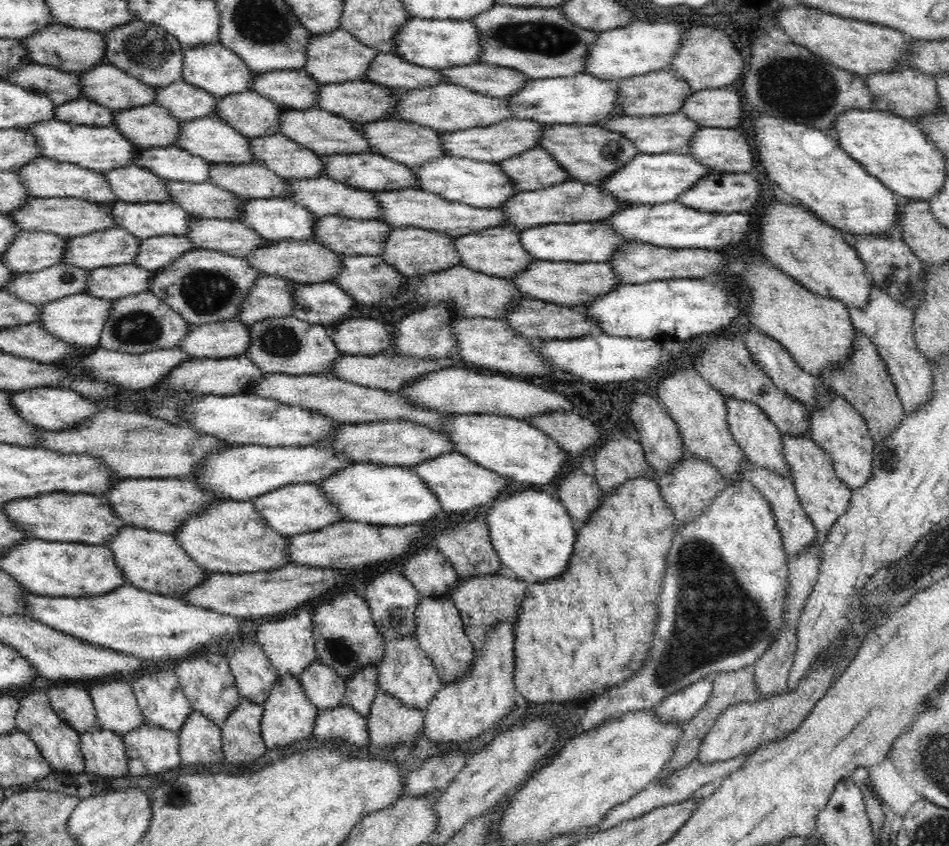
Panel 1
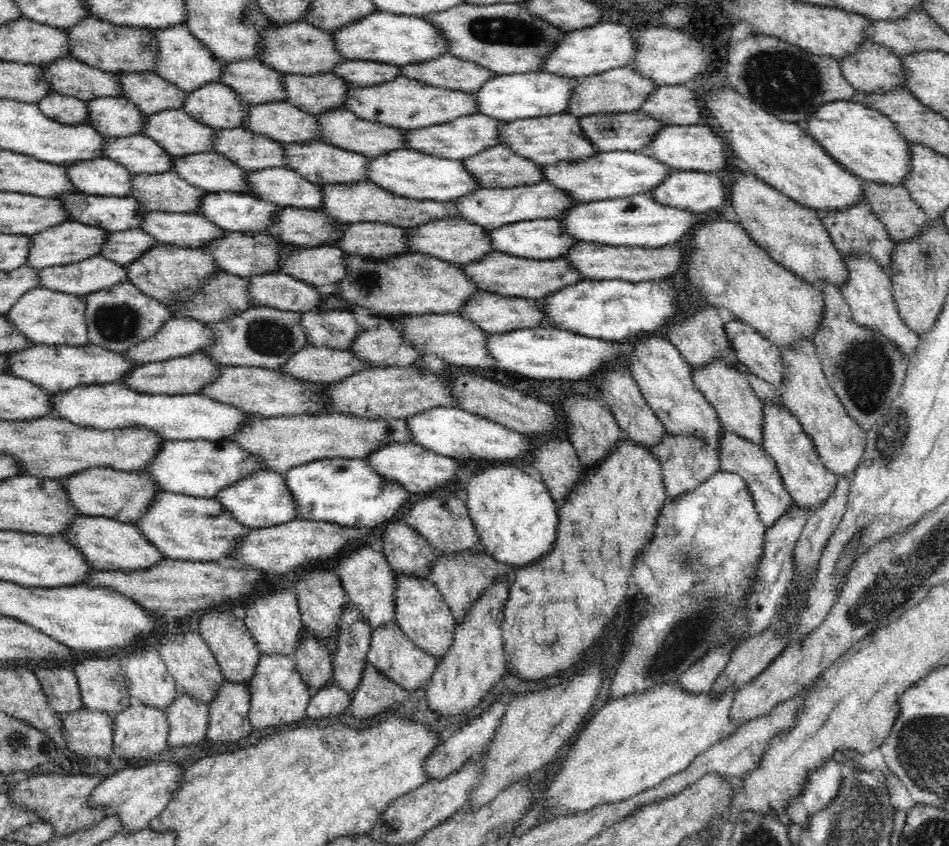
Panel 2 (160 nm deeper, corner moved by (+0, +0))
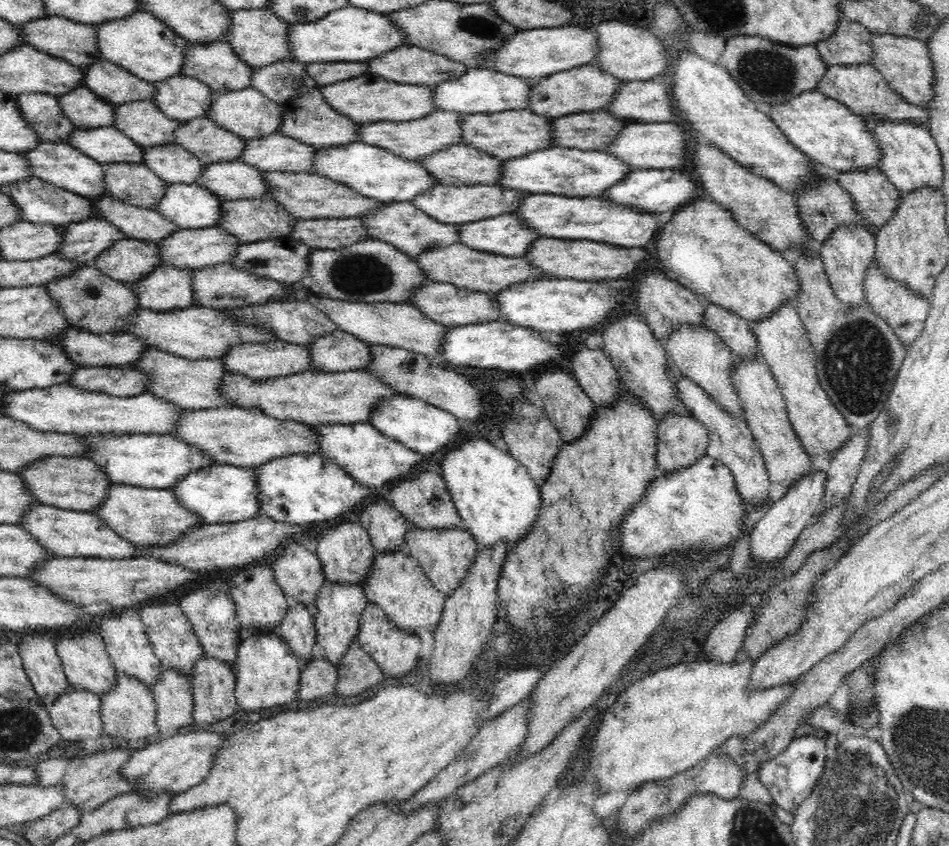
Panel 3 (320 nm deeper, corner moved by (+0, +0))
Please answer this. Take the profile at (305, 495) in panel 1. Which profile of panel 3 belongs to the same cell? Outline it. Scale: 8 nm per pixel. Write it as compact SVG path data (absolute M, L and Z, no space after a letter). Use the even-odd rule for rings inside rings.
M214 463L184 475L172 488L176 501L182 508L199 516L203 522L240 522L261 514L260 490L257 487L253 469L235 467L224 463Z

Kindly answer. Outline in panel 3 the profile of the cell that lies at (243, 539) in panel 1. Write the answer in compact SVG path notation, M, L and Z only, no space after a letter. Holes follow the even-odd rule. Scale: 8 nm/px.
M112 483L108 498L100 504L94 514L98 515L118 536L138 547L149 547L173 543L192 527L201 525L203 520L182 508L170 489L142 488Z

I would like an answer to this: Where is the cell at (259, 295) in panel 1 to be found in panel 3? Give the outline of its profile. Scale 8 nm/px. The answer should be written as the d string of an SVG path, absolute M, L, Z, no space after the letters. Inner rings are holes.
M155 266L145 277L130 283L138 304L164 312L193 306L191 272L177 266Z

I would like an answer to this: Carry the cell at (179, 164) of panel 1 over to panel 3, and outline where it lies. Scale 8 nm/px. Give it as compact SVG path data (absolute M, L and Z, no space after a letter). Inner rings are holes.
M114 126L76 127L63 141L100 164L144 163L143 147Z

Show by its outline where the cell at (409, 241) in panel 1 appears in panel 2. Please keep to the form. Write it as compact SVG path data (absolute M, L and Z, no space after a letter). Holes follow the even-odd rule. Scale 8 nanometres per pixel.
M377 222L347 223L341 226L343 234L336 242L335 246L341 248L350 255L360 255L361 257L372 257L385 259L392 255L404 253L414 253L407 244L407 232L402 227L395 227L389 224Z

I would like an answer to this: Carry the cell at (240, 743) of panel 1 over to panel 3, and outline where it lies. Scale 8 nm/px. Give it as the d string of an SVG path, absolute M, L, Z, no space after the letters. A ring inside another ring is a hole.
M204 655L200 660L197 660L188 679L193 692L192 715L196 722L194 728L206 728L208 724L214 724L234 714L236 708L238 708L235 697L236 677L228 663Z

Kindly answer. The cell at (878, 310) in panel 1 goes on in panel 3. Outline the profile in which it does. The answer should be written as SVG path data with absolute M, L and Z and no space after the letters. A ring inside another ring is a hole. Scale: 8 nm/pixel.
M854 223L838 225L829 239L824 241L818 253L824 265L824 272L838 300L844 301L846 305L854 305L854 307L866 305L871 309L864 296L863 282L865 272L876 263L874 235L864 225L854 225Z

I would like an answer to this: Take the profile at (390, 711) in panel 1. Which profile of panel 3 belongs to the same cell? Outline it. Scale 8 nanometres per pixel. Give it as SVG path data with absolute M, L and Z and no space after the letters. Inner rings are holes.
M356 641L350 644L336 666L336 694L356 696L380 684L386 677L377 662Z

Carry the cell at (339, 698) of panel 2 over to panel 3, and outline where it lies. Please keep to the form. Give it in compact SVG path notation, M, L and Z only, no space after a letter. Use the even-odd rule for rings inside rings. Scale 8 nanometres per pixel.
M313 656L301 667L298 698L318 700L336 694L336 685L336 666L332 665L326 657Z

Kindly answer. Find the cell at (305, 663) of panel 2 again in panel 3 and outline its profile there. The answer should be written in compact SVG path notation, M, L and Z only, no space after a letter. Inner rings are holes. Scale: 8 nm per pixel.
M290 603L279 628L280 636L295 652L301 665L313 657L316 644L317 628L312 613L312 609L302 603Z

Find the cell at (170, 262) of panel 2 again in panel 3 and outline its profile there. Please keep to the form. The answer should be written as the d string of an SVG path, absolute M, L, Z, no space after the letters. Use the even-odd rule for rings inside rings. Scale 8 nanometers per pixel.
M130 237L117 240L92 261L104 274L125 284L139 281L155 266L162 265L156 241Z

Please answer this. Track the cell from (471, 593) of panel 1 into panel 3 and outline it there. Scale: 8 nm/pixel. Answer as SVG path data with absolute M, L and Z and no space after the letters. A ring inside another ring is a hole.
M411 526L407 530L403 548L416 559L433 585L448 596L460 584L468 567L471 567L480 545L474 540L470 531L464 528L448 527L444 530Z

